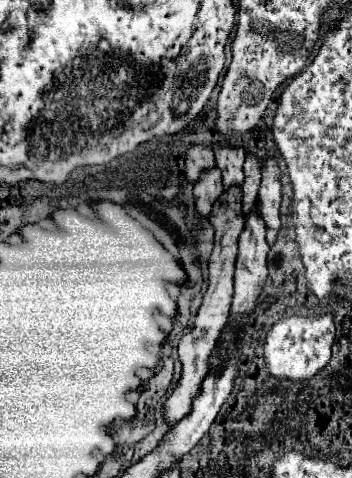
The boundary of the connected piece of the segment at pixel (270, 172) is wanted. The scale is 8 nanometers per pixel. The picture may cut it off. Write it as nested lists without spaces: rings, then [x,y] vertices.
[[[268,160],[262,168],[262,184],[258,192],[258,214],[262,216],[266,224],[266,240],[272,246],[276,240],[276,234],[280,230],[280,170],[274,160]]]

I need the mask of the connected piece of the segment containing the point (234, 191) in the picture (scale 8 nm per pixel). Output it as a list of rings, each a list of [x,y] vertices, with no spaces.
[[[238,186],[226,190],[222,194],[222,198],[214,204],[212,210],[212,218],[210,224],[216,230],[216,244],[212,250],[212,256],[208,260],[208,290],[204,294],[202,306],[196,314],[194,320],[194,328],[182,336],[180,344],[178,344],[178,358],[182,362],[182,378],[178,382],[178,386],[174,388],[174,392],[170,394],[170,398],[164,404],[164,418],[168,424],[168,430],[172,430],[184,416],[188,416],[188,412],[192,410],[192,402],[194,398],[200,394],[200,386],[204,376],[208,374],[208,360],[212,356],[212,350],[216,346],[216,340],[220,336],[220,332],[224,330],[226,322],[228,322],[228,312],[230,312],[230,304],[232,304],[232,280],[234,280],[234,264],[236,264],[236,256],[238,256],[238,236],[244,230],[244,216],[242,216],[242,190]]]

